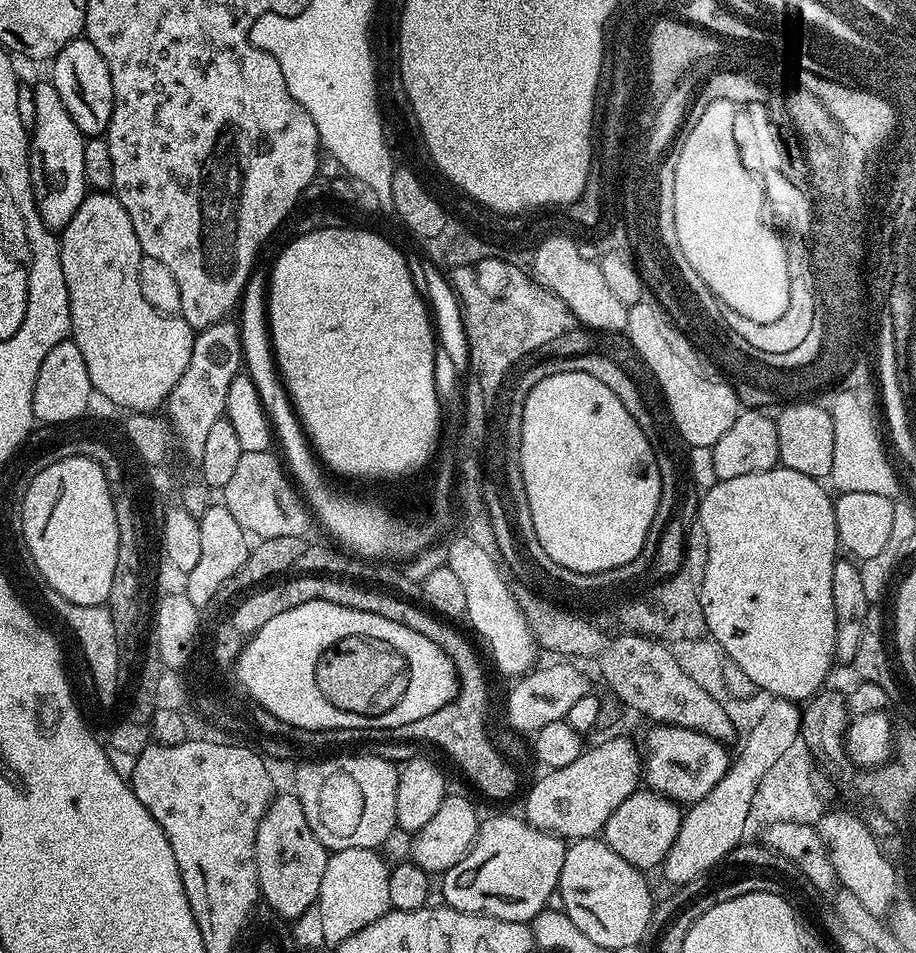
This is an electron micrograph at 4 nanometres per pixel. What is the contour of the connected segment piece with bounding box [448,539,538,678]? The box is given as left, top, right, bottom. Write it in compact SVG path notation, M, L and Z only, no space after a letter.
M469 539L460 540L460 544L451 550L452 564L448 568L454 570L460 591L466 594L466 620L472 623L473 630L488 643L497 670L511 678L519 678L531 672L537 663L538 645L512 593L512 584L504 581L500 573L502 568L497 557L491 551L480 548L480 544L472 544Z

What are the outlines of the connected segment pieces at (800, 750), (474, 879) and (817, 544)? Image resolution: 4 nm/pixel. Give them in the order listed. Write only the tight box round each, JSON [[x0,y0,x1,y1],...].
[[749,736,824,827],[443,816,566,924],[698,466,838,702]]

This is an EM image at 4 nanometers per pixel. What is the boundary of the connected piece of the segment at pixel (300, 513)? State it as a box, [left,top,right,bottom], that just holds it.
[220,450,316,539]

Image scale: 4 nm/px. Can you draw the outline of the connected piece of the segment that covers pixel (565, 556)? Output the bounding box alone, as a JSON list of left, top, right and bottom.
[519,371,660,574]

